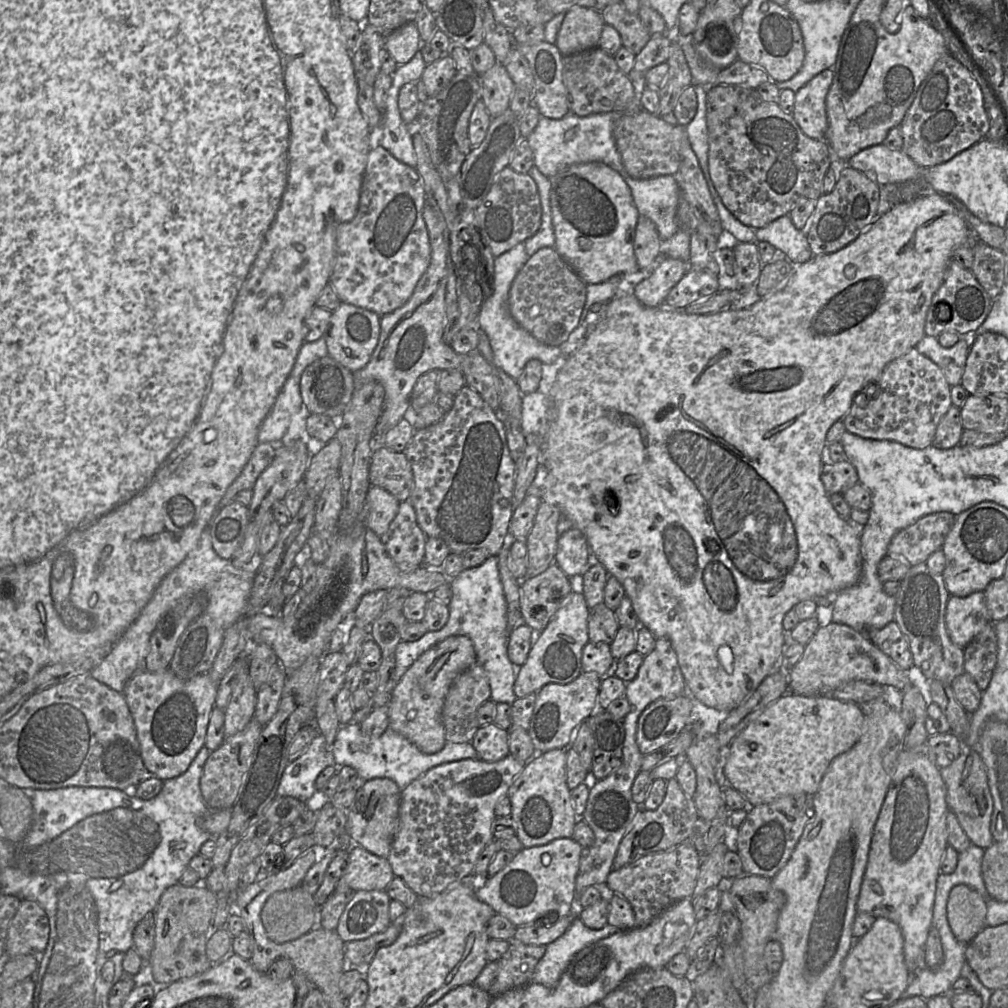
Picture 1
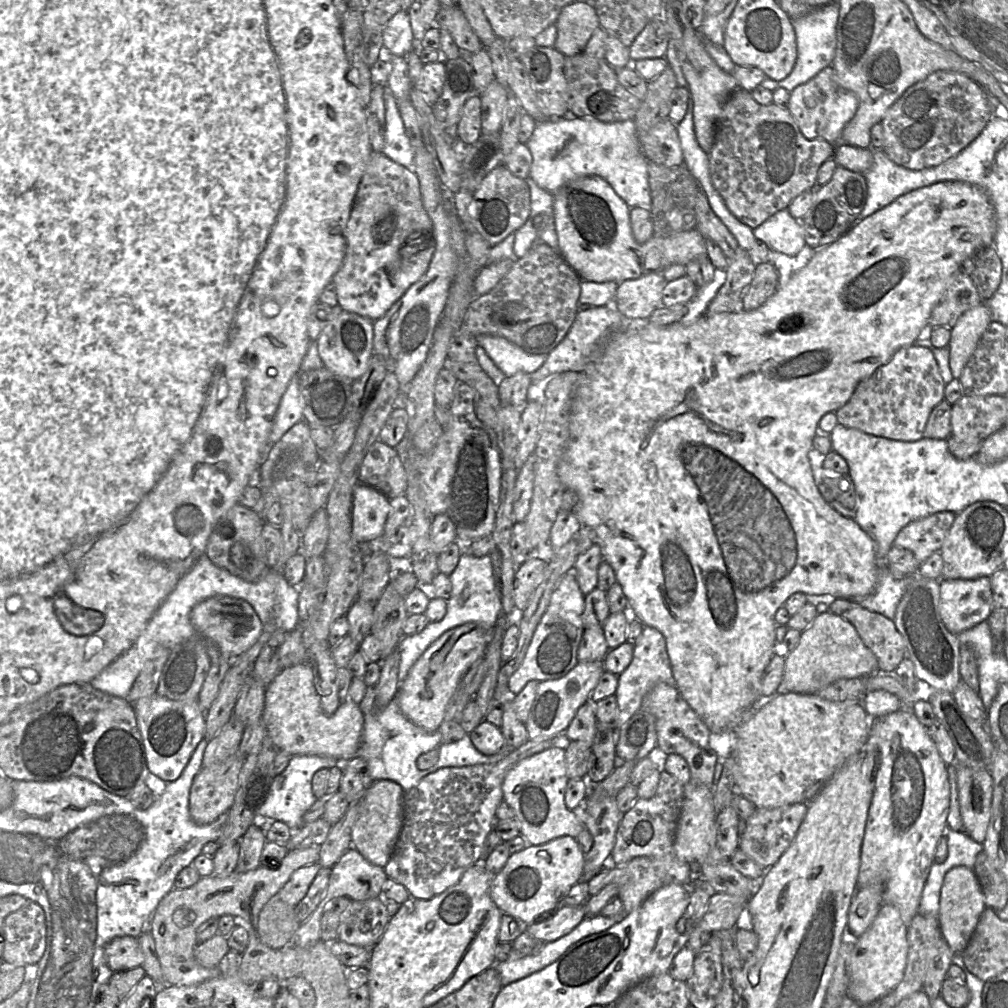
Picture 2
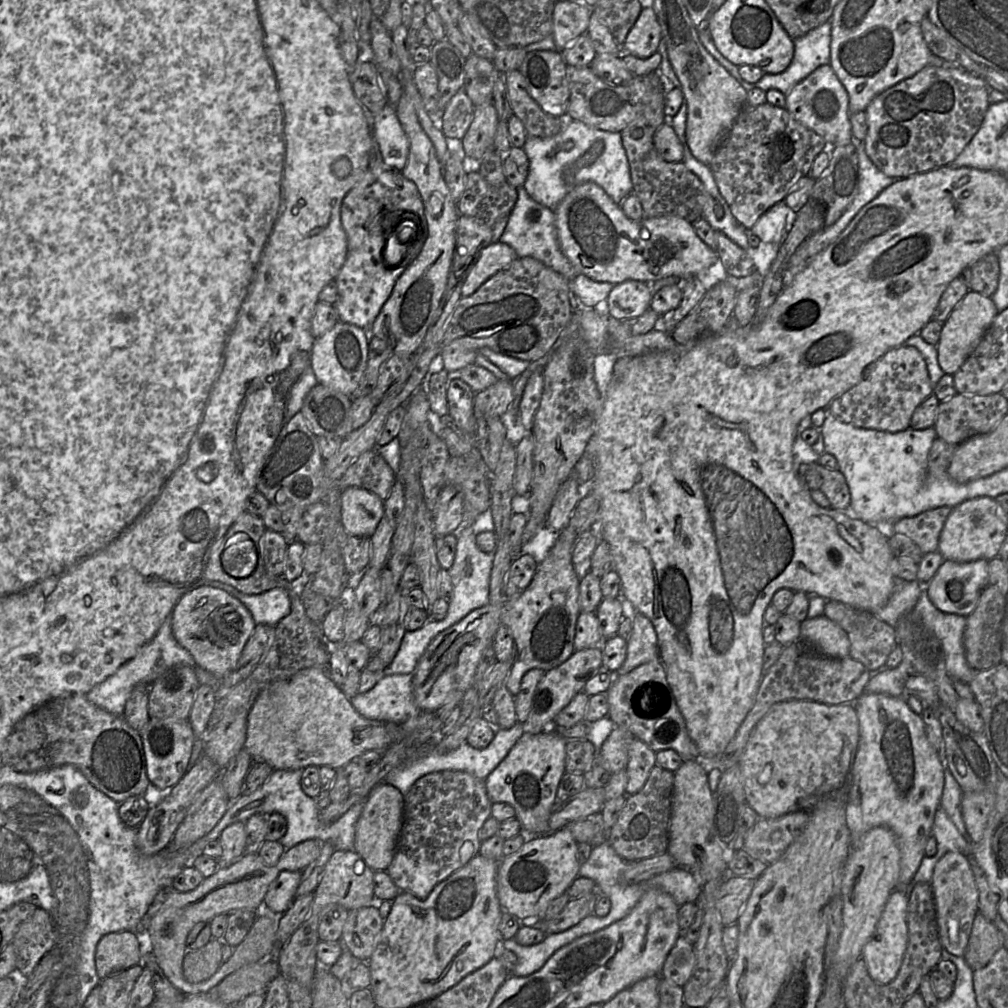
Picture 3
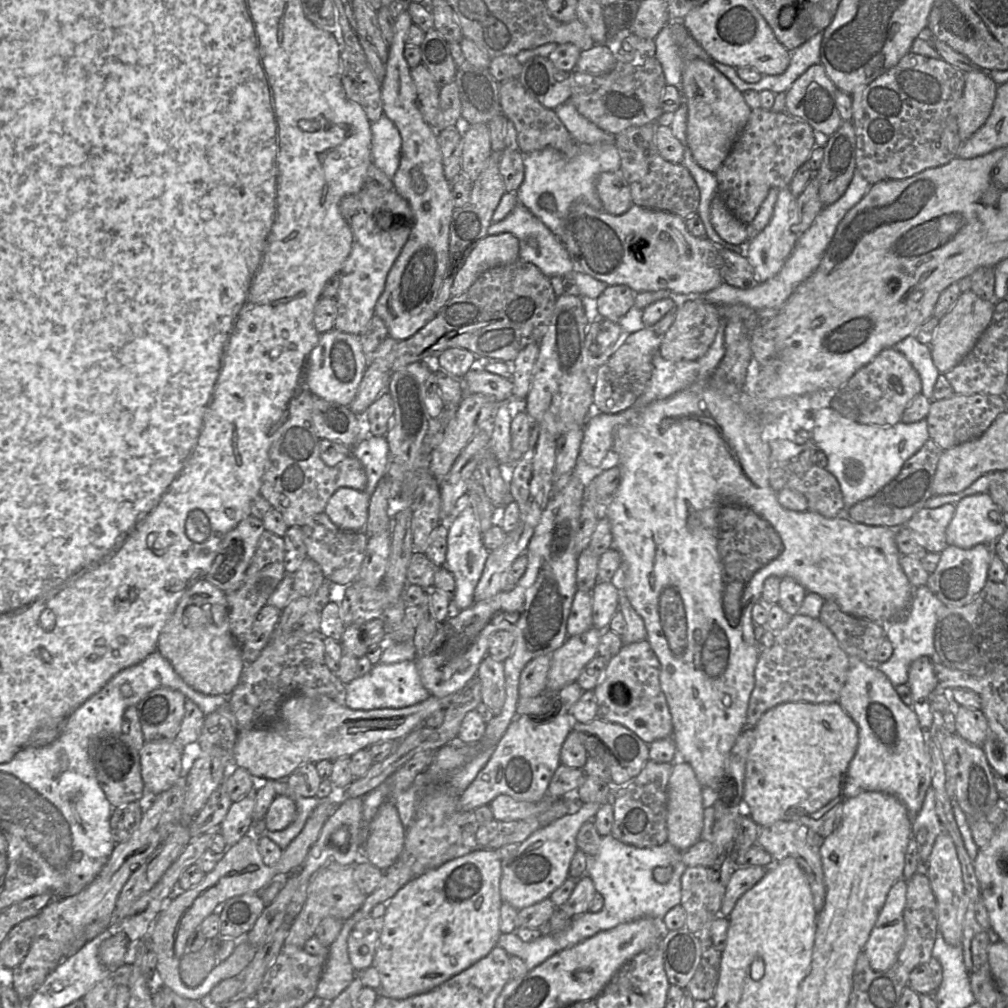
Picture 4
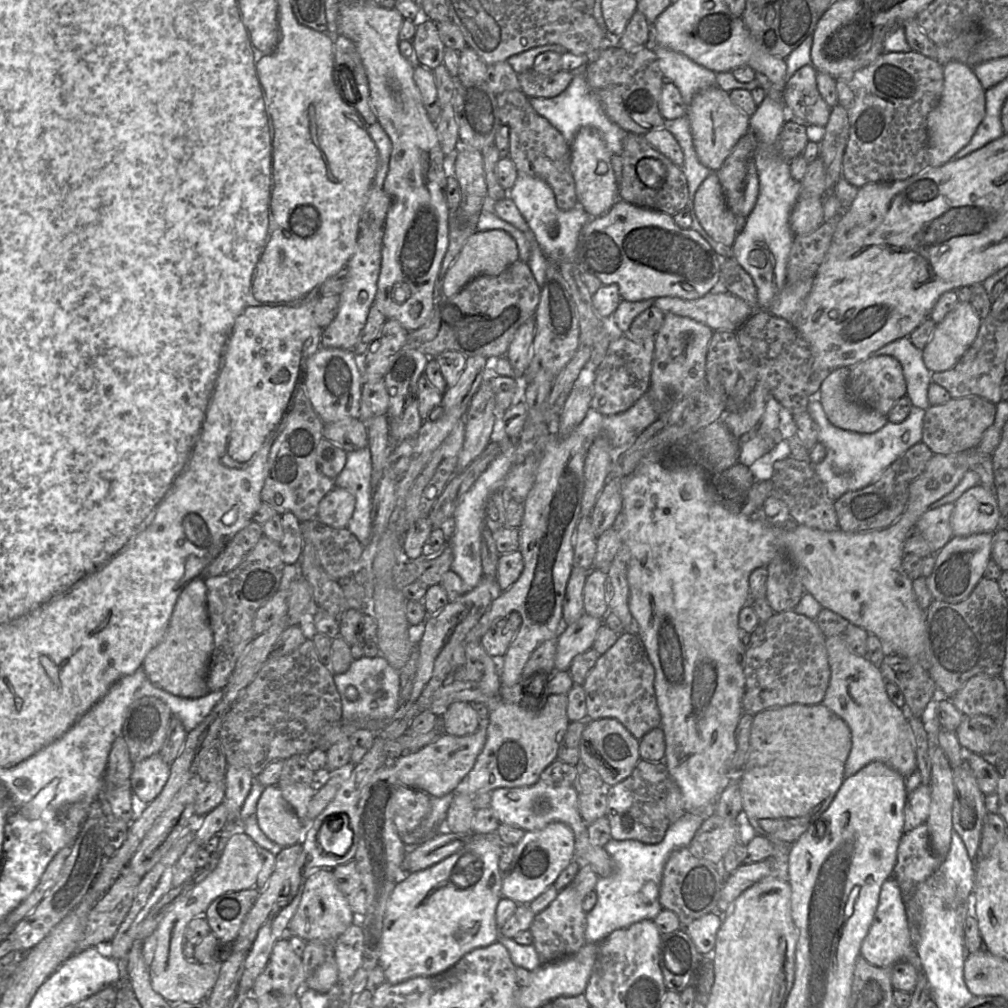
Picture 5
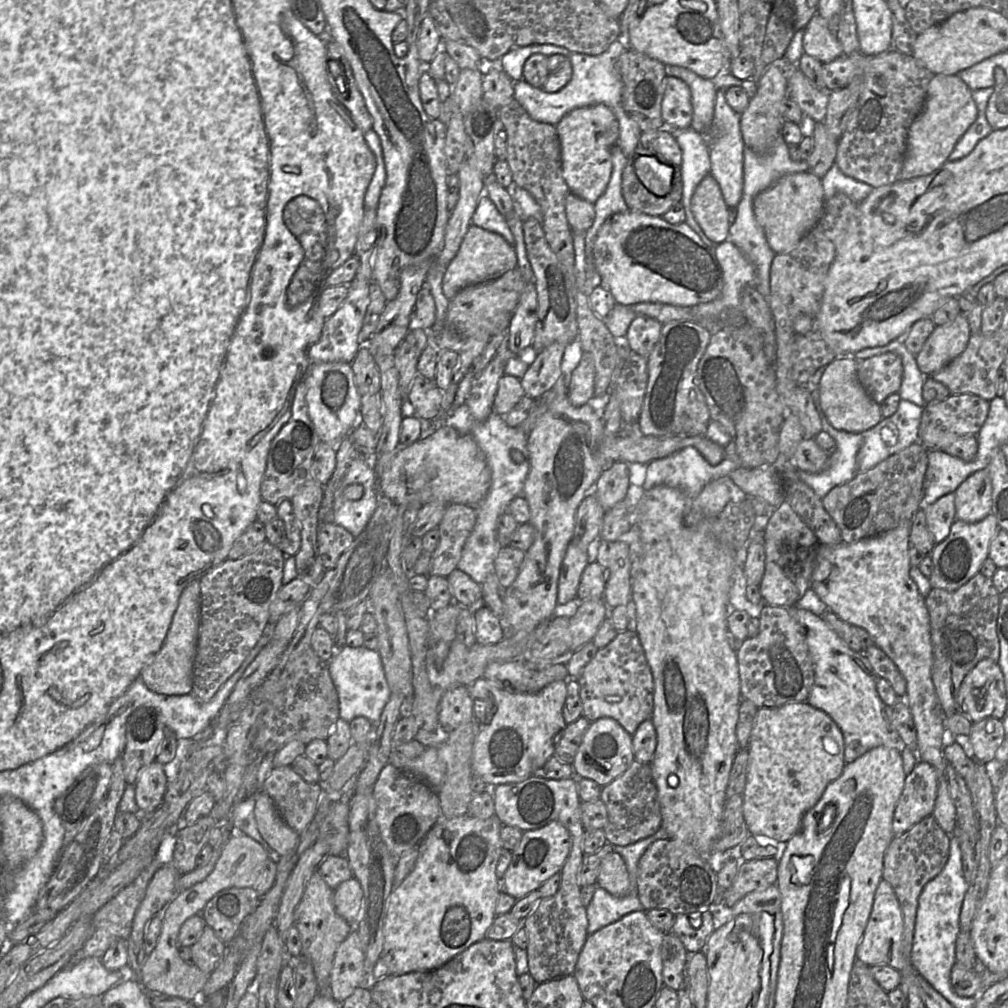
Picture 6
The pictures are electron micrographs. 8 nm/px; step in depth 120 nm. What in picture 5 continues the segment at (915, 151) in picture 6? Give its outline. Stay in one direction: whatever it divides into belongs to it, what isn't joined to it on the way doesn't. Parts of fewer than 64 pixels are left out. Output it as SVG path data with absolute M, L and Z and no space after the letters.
M959 61L944 65L944 86L940 99L926 119L929 168L944 165L966 146L985 116L985 89L973 72L973 67Z

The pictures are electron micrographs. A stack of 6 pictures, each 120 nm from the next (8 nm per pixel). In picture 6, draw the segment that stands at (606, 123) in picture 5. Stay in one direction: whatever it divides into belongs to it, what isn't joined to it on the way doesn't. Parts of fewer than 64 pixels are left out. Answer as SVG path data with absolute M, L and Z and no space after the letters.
M622 38L613 41L609 47L599 55L572 53L569 57L572 64L572 77L559 91L545 92L542 88L531 86L525 80L514 83L513 98L527 111L530 117L538 122L556 126L570 111L576 108L588 107L597 104L608 106L616 116L619 123L619 137L617 145L628 158L634 153L640 143L642 134L638 125L627 115L622 106L623 84L616 62L620 55L627 49L627 44Z

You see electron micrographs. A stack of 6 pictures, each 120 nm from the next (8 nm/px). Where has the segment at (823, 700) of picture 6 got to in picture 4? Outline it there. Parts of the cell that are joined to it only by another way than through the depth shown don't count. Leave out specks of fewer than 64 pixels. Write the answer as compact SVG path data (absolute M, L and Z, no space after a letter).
M849 656L848 676L838 703L858 726L858 747L846 774L844 799L866 791L883 792L895 796L908 810L912 824L923 806L932 782L932 762L926 746L927 731L920 726L913 708L902 702L889 678L877 668L876 664L866 663L855 656Z

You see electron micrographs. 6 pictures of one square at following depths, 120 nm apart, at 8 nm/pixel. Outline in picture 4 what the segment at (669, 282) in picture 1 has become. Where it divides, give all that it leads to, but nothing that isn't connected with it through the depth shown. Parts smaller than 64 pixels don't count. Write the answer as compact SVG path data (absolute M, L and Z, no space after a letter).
M608 285L597 298L599 313L612 321L619 321L634 307L637 293L626 285Z

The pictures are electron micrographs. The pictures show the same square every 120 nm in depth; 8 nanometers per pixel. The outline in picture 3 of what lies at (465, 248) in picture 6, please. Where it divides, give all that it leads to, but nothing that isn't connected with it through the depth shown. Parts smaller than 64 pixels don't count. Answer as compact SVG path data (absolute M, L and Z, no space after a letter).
M501 241L490 243L481 251L478 260L468 273L461 288L462 296L472 295L485 281L516 258L518 256L511 246Z

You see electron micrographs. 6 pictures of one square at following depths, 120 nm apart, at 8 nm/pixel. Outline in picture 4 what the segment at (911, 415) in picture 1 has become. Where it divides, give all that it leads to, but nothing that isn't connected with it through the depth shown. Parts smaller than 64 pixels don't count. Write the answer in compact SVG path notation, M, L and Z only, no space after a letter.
M890 347L877 354L839 388L830 407L862 424L890 426L901 421L908 403L921 391L922 382L918 372L901 352Z

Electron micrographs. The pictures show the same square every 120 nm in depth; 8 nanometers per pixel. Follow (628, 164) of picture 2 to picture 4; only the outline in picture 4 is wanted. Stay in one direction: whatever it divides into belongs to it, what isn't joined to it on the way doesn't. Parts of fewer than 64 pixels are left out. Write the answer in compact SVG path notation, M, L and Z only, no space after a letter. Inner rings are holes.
M598 143L580 144L578 153L573 157L568 157L554 148L526 153L523 154L523 164L524 178L515 192L517 201L560 238L565 220L574 204L585 203L602 210L595 187L597 178L603 172L619 172L621 162L615 143ZM545 193L554 197L555 211L547 211L539 205L539 198Z

